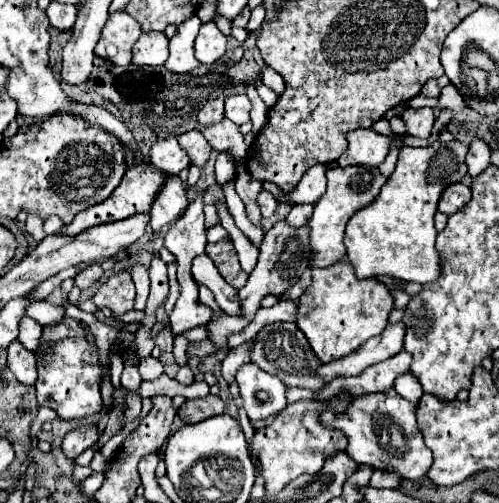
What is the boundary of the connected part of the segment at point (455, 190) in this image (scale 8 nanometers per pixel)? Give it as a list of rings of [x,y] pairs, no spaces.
[[[462,183],[450,185],[448,189],[444,189],[444,193],[442,193],[442,197],[440,197],[438,211],[446,213],[446,215],[452,215],[452,213],[460,211],[460,209],[464,207],[464,203],[468,203],[470,199],[472,199],[470,187],[462,185]]]

